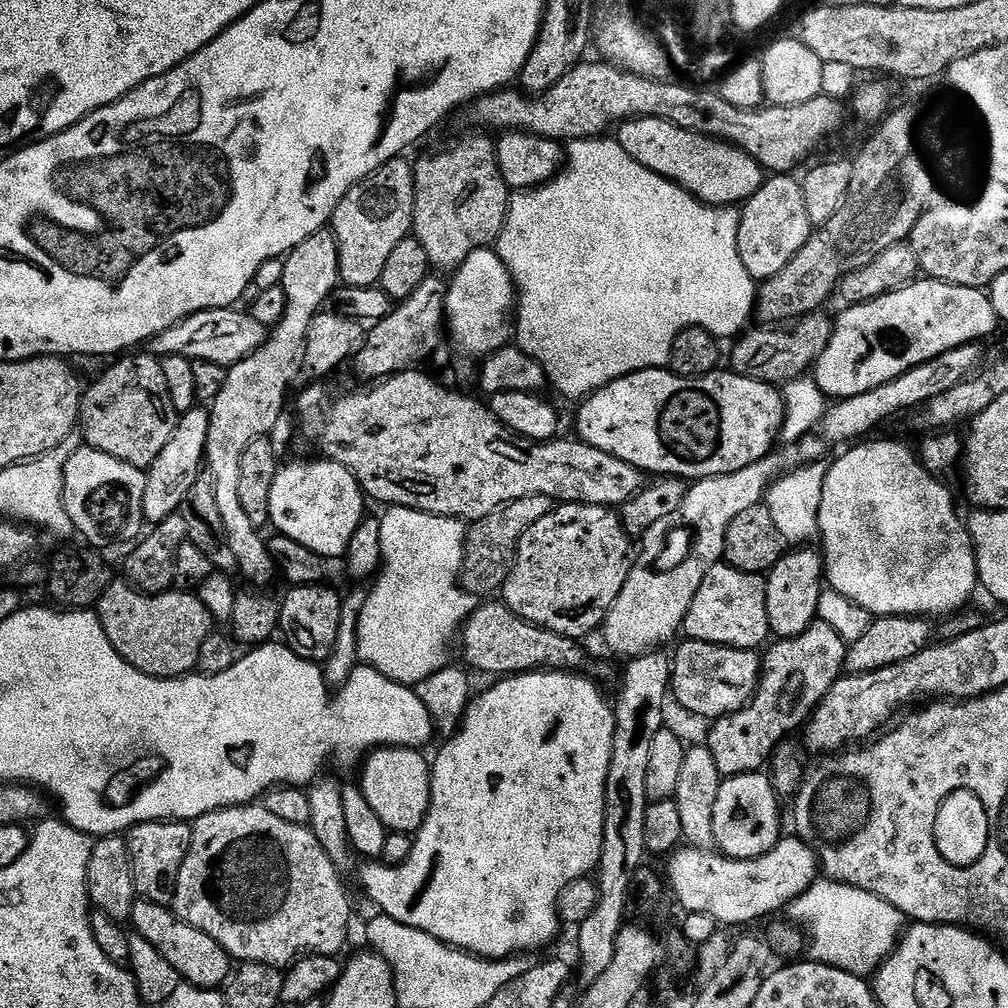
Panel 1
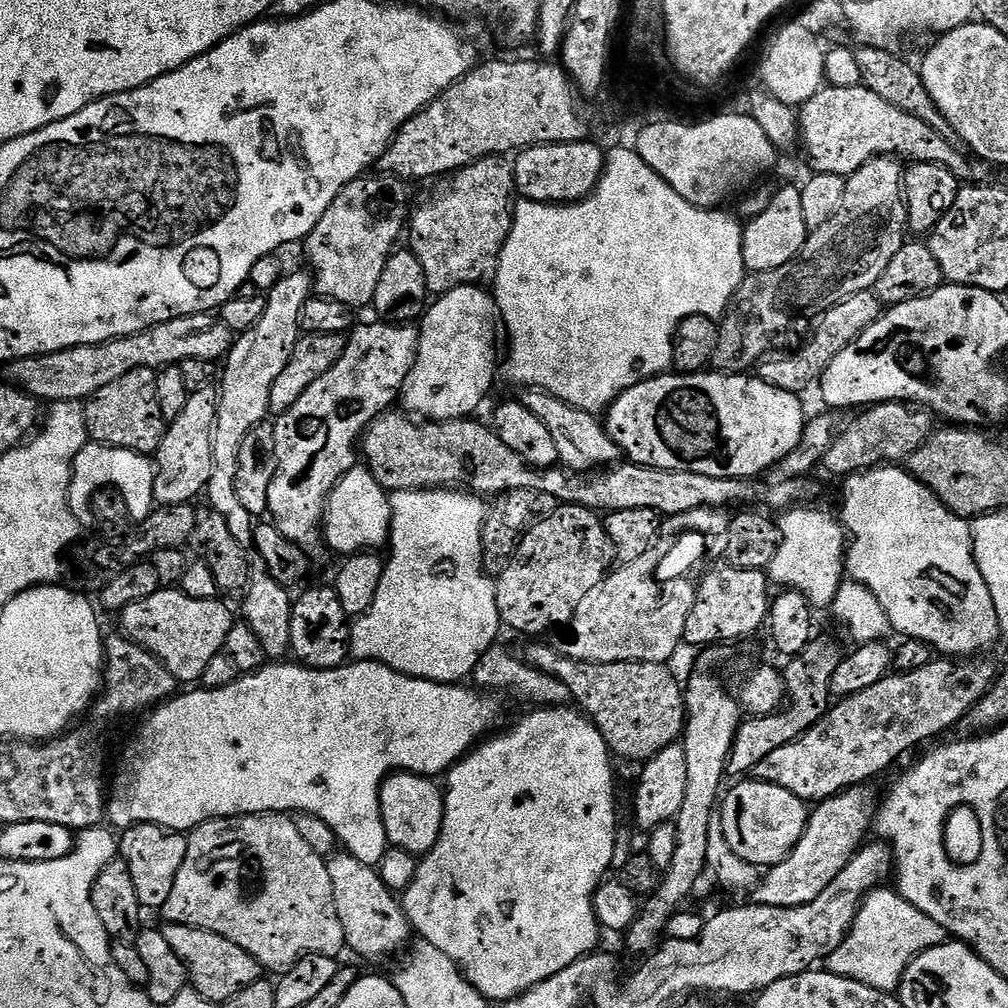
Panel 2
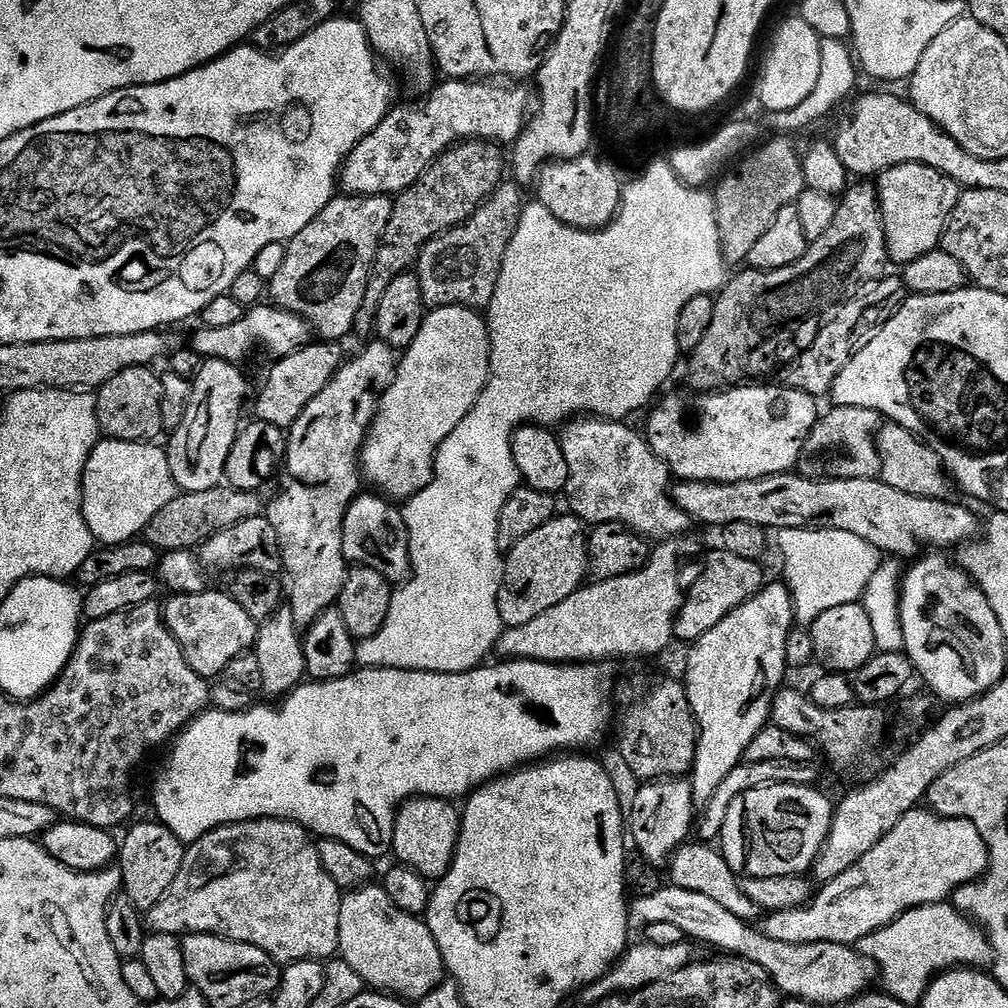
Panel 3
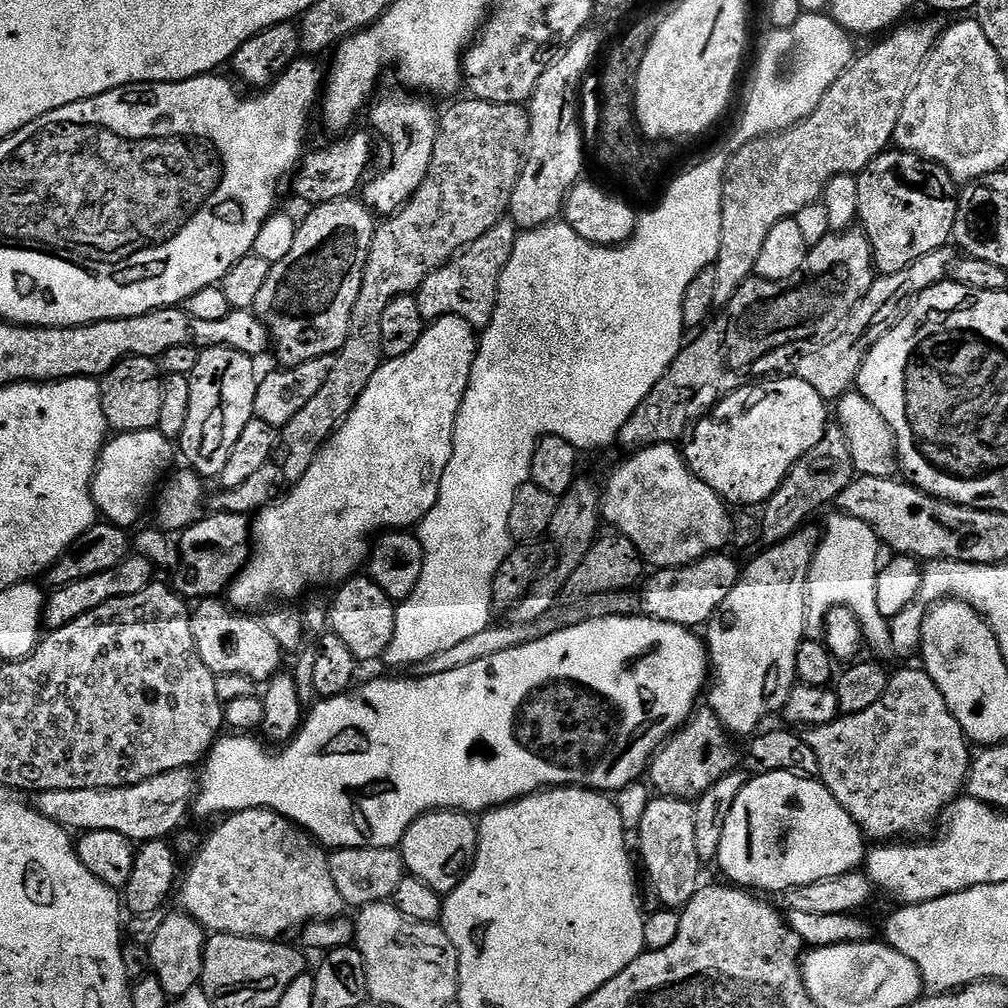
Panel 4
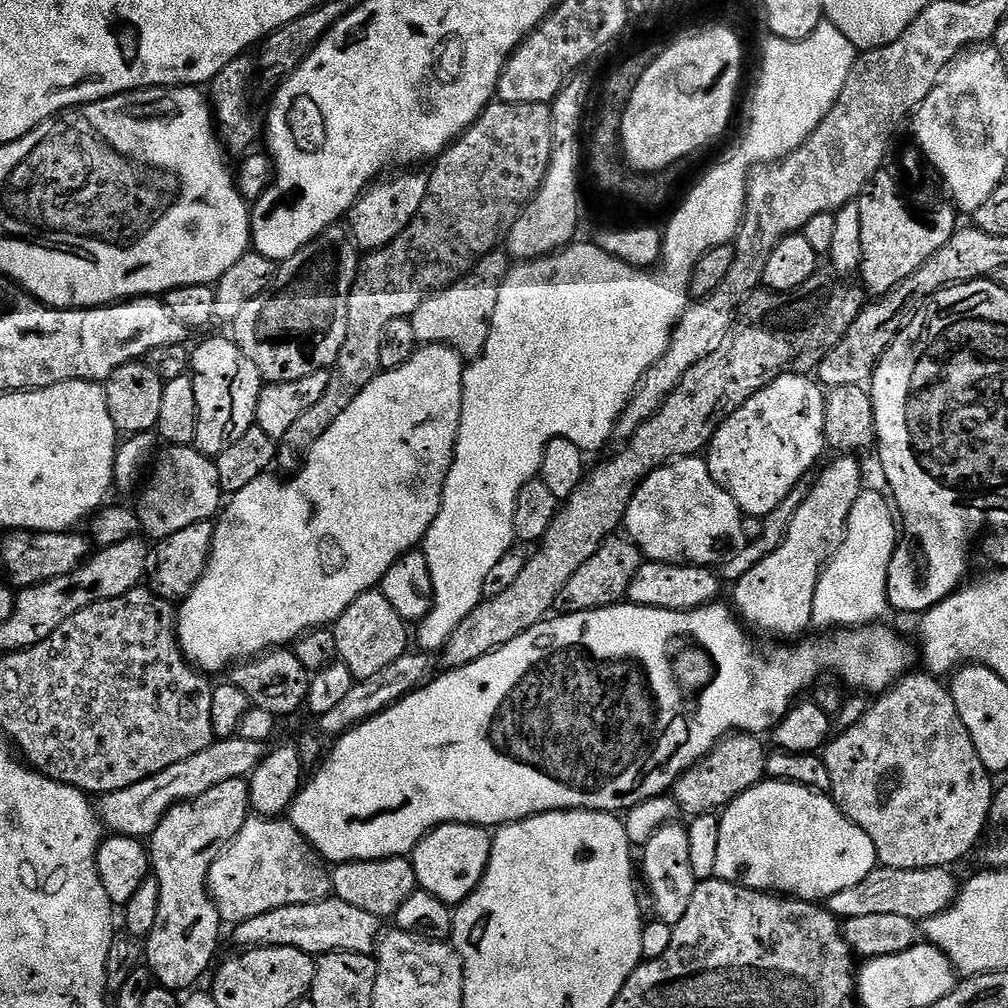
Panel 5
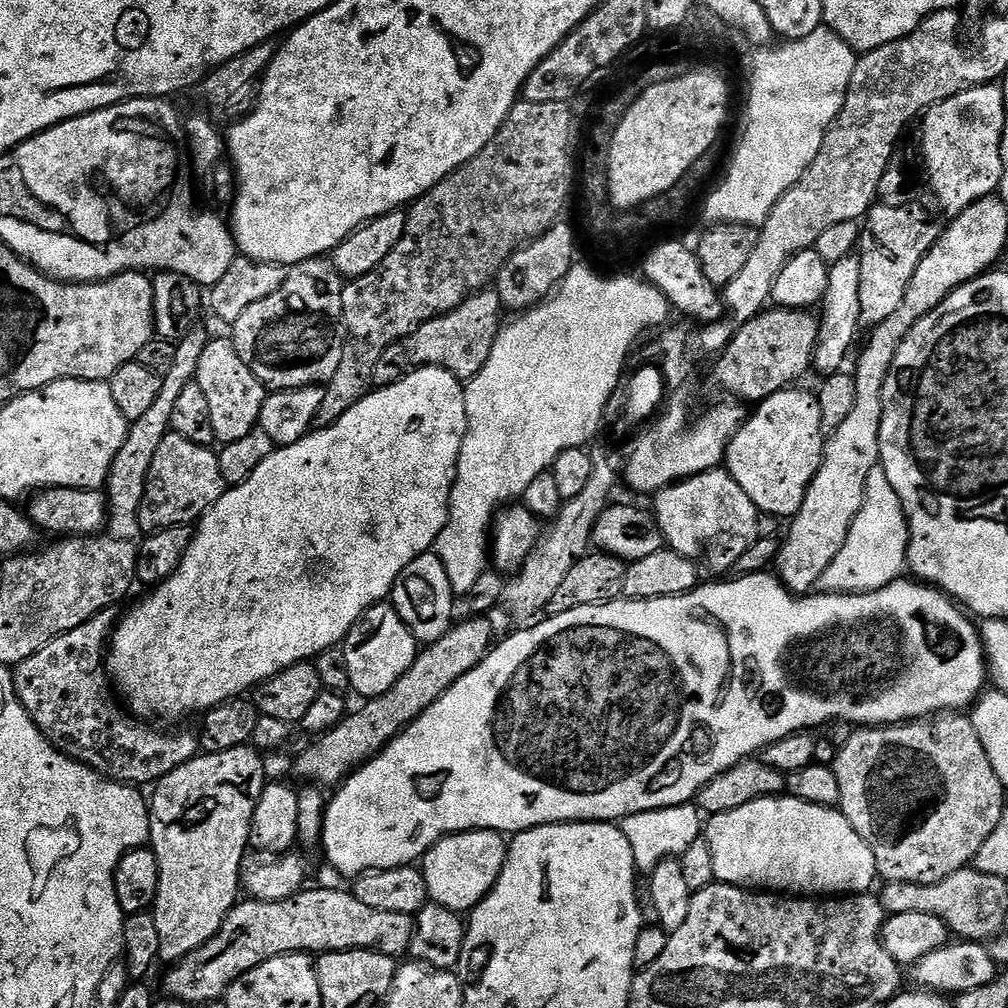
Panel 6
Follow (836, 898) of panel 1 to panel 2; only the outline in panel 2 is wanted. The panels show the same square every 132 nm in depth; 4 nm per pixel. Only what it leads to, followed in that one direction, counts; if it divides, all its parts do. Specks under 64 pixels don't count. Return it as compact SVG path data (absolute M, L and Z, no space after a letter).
M878 886L864 897L852 929L842 946L828 955L826 968L842 978L862 982L879 992L895 993L910 962L914 962L918 954L945 943L945 940L946 934L934 918L922 914L918 906L910 906L910 902L891 887Z

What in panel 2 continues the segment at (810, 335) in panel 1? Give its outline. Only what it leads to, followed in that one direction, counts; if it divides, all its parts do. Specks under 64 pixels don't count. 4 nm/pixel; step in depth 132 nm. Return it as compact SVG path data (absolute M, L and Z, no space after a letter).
M875 291L859 292L850 298L846 298L838 306L834 306L830 311L825 312L819 317L816 333L808 340L805 348L797 350L793 356L784 356L781 360L772 360L768 358L759 365L758 378L778 390L786 390L797 394L804 394L808 387L819 385L820 379L824 377L824 371L850 346L858 339L864 331L882 315L882 305Z

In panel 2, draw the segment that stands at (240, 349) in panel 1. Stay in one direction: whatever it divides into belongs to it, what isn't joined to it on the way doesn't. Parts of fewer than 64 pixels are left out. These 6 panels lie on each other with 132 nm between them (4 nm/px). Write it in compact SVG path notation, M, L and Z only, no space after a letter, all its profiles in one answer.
M215 315L179 316L170 322L162 322L158 326L147 328L145 332L108 340L105 344L83 344L77 348L58 350L54 354L11 361L6 368L7 379L21 392L34 397L37 402L45 402L44 400L84 402L89 396L102 390L102 386L110 386L110 382L118 382L118 378L134 370L170 368L190 358L223 361L233 343L234 333Z

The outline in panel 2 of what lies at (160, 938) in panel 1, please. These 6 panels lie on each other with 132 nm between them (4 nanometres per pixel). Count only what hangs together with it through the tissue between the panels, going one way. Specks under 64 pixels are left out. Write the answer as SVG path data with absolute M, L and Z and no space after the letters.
M165 923L162 928L166 942L174 949L174 954L182 958L188 971L189 985L202 998L206 998L214 1006L223 1006L234 994L246 990L254 982L262 979L259 962L242 946L234 946L226 937L214 934L210 930L198 930L181 924Z

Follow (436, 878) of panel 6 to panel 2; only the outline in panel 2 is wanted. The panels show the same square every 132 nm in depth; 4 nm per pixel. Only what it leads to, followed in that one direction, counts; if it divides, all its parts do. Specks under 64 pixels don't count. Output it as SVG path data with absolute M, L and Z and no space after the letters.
M393 772L385 779L384 785L380 788L380 809L391 847L401 848L411 852L417 858L422 858L436 845L442 834L442 822L444 821L444 792L441 785L439 788L436 783L435 779L416 776L413 772Z

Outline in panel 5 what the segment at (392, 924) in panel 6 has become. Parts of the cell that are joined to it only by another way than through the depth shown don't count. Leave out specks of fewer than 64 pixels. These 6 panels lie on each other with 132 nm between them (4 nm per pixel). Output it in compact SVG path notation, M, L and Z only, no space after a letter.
M329 898L316 904L282 906L278 910L270 910L270 914L258 914L258 918L235 925L234 932L241 944L239 947L244 950L290 946L315 958L325 952L353 952L363 956L375 953L382 936L380 928L382 922L374 914L366 914L366 910L358 910L358 906Z

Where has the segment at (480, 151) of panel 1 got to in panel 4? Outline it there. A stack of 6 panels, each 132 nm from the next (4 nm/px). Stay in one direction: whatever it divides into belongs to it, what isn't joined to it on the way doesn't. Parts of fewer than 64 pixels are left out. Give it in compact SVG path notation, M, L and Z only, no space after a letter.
M511 219L499 220L494 227L486 230L486 234L482 234L482 238L478 238L478 242L471 244L449 264L427 276L420 291L415 293L418 310L422 310L424 321L431 322L444 316L457 316L474 329L488 328L494 318L502 270L506 270L510 254L514 254L517 235L518 229Z

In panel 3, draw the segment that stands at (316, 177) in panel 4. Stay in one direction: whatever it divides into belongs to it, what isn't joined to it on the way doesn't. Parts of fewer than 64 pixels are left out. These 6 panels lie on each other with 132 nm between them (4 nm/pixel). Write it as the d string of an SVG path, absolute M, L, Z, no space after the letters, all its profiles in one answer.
M444 78L427 93L421 104L404 104L393 107L391 112L378 122L378 126L362 142L350 150L340 168L338 184L350 196L391 196L404 192L414 186L426 174L429 166L456 144L466 140L487 140L501 146L515 144L526 121L529 119L528 92L520 82L501 82L496 78L469 78L467 80L453 80Z

